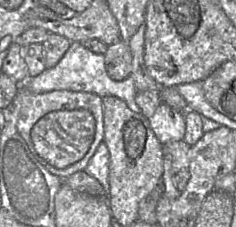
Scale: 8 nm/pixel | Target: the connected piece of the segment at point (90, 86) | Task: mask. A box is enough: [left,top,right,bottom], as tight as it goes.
[23,42,140,112]

